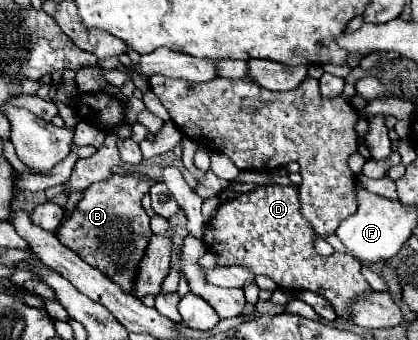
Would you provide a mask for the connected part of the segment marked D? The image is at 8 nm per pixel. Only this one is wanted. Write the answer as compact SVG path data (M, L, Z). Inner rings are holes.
M267 185L251 193L237 195L219 205L213 219L205 225L203 243L217 255L217 265L241 265L253 275L265 275L275 281L279 289L313 291L325 297L339 317L349 319L347 307L351 301L369 291L369 283L361 275L361 263L347 257L321 257L313 247L313 229L301 219L299 195L293 185Z

